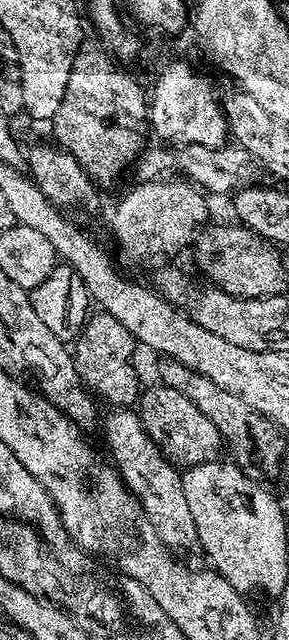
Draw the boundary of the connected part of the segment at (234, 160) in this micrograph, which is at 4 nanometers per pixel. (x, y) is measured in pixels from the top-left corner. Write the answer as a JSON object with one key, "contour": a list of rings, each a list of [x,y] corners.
{"contour":[[[155,144],[155,147],[144,149],[134,163],[135,178],[140,182],[162,179],[170,175],[170,170],[178,172],[188,182],[202,188],[212,190],[215,194],[238,192],[254,183],[256,159],[251,157],[249,150],[243,150],[237,144],[224,144],[218,148],[213,146],[181,146],[178,148],[164,148]]]}

